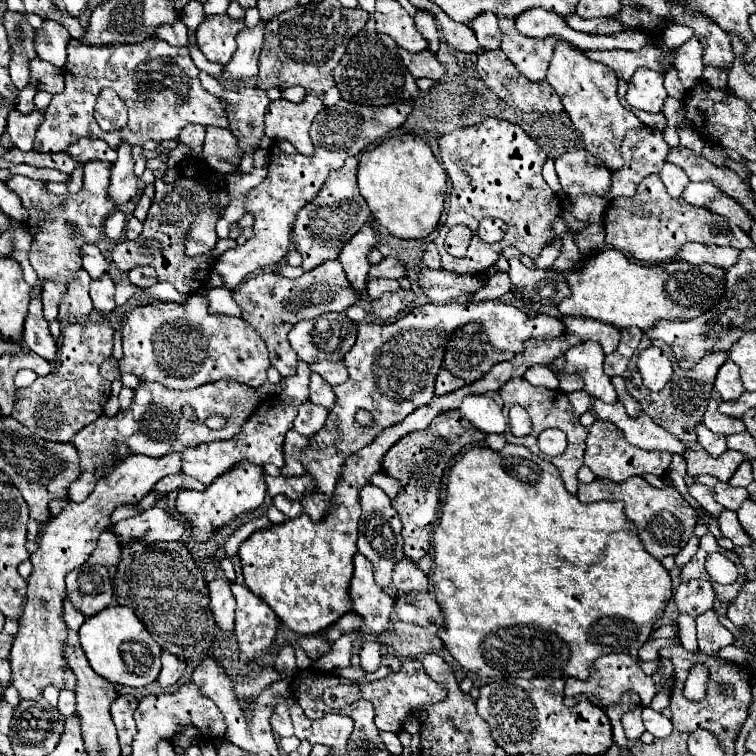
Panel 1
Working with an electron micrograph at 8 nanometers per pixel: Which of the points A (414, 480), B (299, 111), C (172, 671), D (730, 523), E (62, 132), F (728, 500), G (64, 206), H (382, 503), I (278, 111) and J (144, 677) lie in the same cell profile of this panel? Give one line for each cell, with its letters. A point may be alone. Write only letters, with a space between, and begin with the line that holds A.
A
B I
C
D
E
F
G
H
J

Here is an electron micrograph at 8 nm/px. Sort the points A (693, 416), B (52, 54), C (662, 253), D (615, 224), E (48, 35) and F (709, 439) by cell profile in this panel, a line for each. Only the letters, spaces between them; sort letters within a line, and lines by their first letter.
A
B E
C D
F

